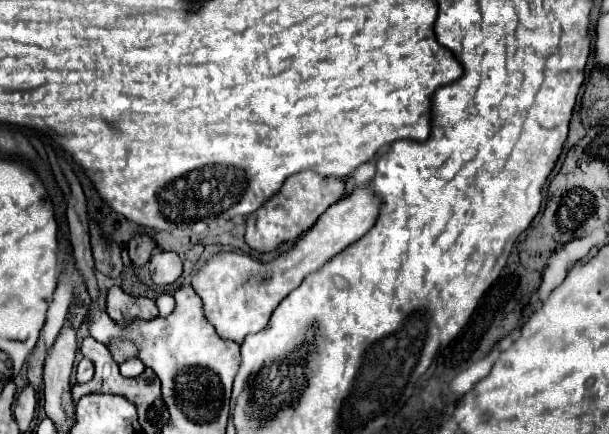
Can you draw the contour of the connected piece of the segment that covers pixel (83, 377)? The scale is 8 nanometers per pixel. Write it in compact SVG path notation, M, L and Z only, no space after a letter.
M82 359L76 367L76 383L88 383L94 375L94 369L92 369L92 361L88 359Z

